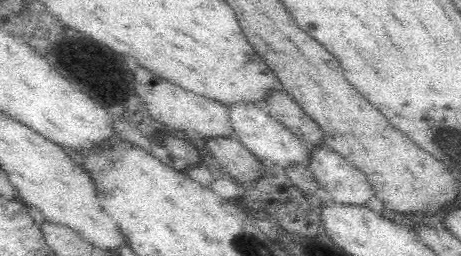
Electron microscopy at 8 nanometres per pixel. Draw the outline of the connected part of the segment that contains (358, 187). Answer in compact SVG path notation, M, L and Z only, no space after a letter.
M313 149L313 160L309 165L315 178L319 181L321 189L327 192L327 199L331 203L343 206L361 206L371 203L374 200L374 191L371 189L371 183L368 181L365 173L357 170L351 164L345 162L343 157L339 156L331 149Z

